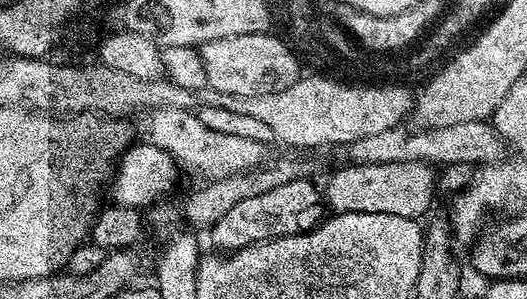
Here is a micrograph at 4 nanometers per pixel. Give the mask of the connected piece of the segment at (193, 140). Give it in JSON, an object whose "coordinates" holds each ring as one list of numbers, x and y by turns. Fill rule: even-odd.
{"coordinates":[[159,107,151,111,152,138,151,145,170,152,172,158,179,163,186,162,190,166,208,174,209,179,228,178,231,174,242,174,256,169,265,161,265,143,246,140,243,136,225,136,222,132,214,132,214,128,206,128,202,124,199,113,174,107]]}

